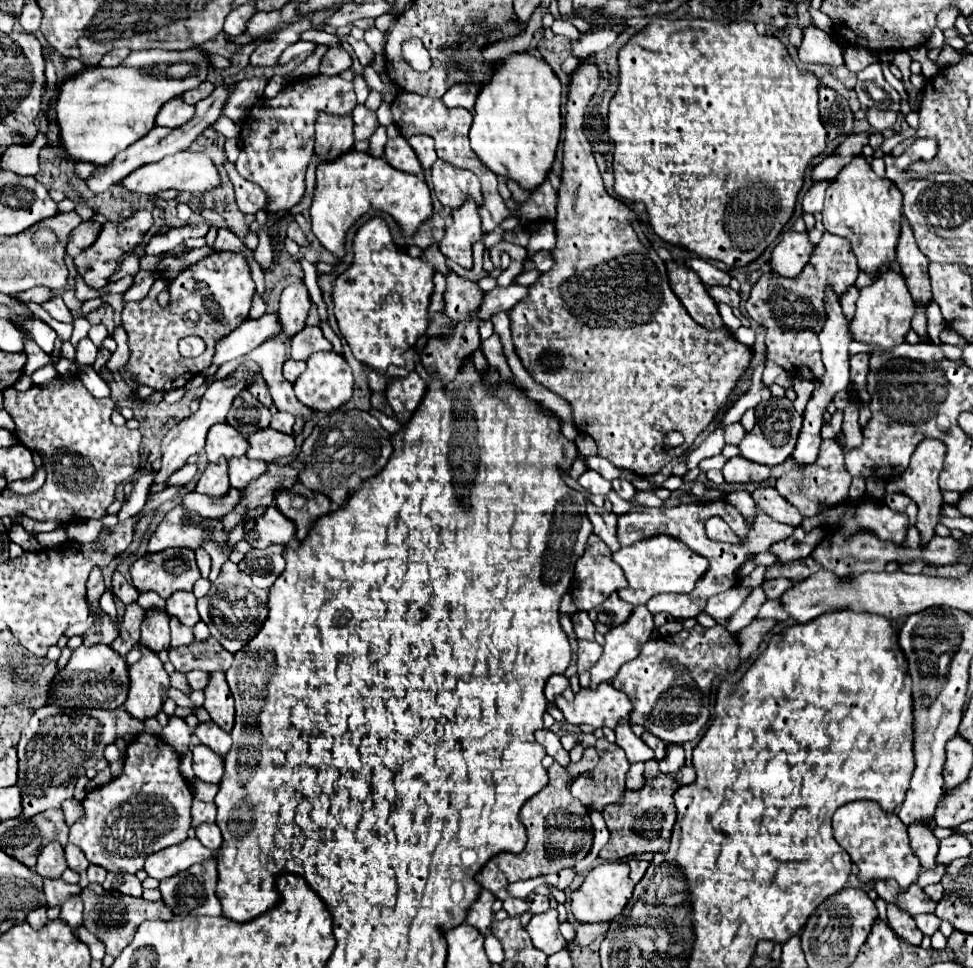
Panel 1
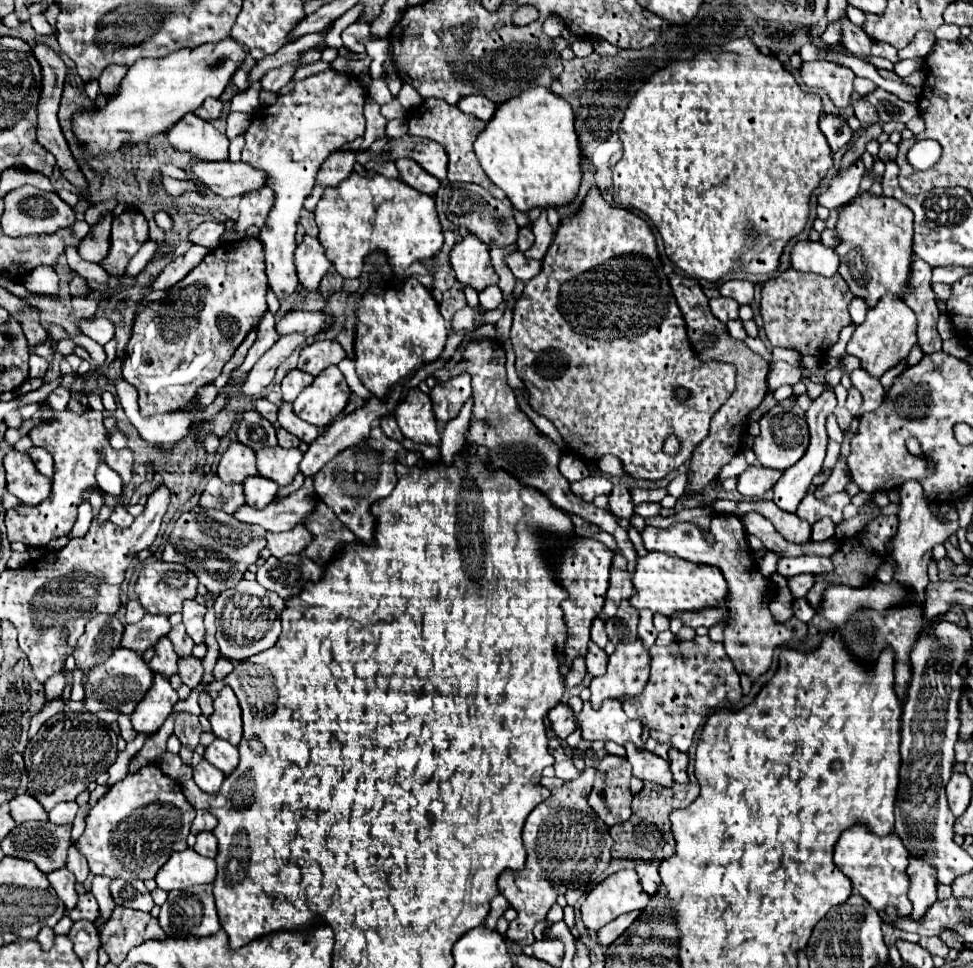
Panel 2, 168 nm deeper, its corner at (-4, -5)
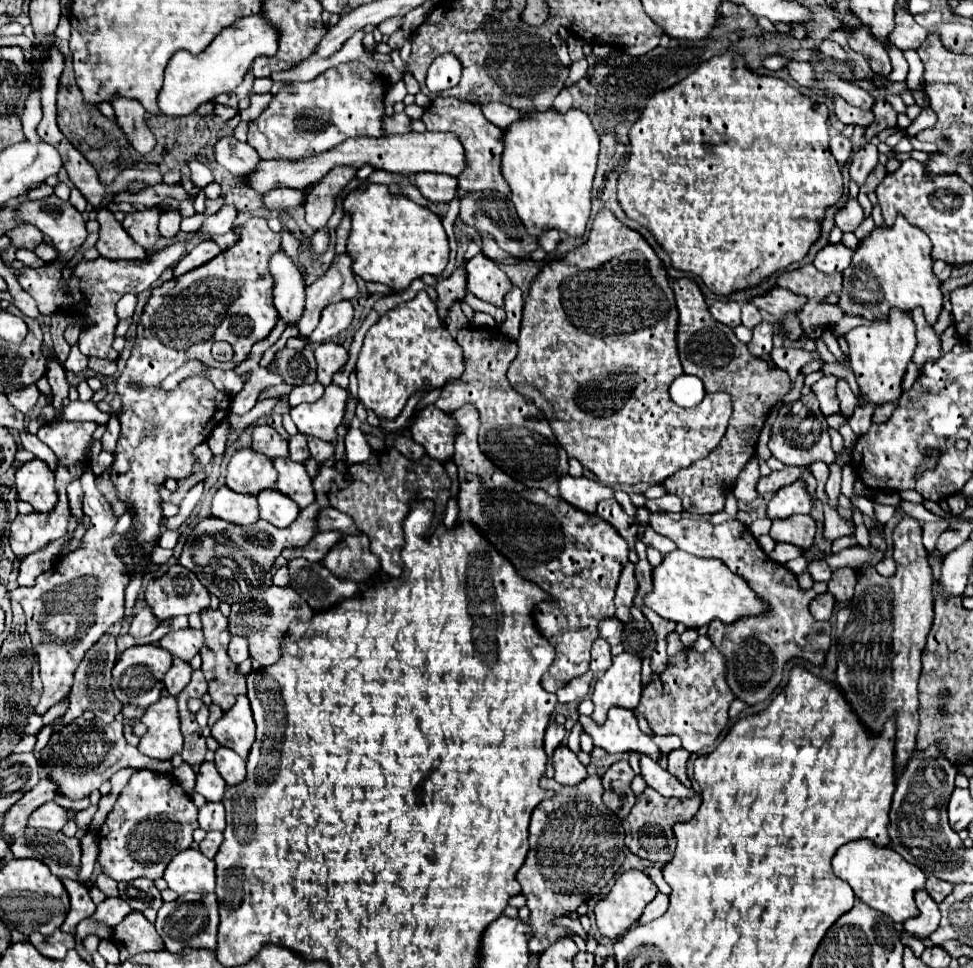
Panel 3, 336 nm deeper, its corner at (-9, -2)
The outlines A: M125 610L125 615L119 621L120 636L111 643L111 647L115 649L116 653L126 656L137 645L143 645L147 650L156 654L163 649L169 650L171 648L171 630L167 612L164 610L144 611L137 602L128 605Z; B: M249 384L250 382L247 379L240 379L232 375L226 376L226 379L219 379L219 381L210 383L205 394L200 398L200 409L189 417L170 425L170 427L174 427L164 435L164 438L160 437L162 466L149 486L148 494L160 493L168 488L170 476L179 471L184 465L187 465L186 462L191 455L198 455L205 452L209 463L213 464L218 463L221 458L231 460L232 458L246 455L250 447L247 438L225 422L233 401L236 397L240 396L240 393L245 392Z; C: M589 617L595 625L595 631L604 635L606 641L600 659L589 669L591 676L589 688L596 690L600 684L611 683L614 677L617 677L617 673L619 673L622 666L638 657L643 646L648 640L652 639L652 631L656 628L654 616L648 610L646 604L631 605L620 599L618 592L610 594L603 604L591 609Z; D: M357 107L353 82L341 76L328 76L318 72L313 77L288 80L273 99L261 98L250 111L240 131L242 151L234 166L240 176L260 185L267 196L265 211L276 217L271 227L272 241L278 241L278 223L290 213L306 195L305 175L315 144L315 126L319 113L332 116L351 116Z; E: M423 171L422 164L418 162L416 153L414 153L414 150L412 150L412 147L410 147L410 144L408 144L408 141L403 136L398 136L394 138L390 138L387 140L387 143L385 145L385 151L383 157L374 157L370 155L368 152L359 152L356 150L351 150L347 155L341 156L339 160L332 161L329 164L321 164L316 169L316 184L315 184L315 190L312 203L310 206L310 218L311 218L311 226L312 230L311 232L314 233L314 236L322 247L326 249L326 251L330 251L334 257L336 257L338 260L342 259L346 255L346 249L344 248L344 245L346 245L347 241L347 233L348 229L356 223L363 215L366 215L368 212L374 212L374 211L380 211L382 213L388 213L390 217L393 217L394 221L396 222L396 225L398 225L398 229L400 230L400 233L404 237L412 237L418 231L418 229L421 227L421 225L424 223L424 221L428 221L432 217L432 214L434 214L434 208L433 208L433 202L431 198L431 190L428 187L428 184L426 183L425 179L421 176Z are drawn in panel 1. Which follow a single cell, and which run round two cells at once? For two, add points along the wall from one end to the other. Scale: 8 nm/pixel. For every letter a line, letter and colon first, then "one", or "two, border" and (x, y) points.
A: two, border (147, 611), (140, 624), (138, 644)
B: two, border (224, 422), (217, 422), (207, 431), (204, 451)
C: two, border (635, 606), (629, 617), (604, 635)
D: one
E: two, border (383, 157), (397, 170), (420, 176)

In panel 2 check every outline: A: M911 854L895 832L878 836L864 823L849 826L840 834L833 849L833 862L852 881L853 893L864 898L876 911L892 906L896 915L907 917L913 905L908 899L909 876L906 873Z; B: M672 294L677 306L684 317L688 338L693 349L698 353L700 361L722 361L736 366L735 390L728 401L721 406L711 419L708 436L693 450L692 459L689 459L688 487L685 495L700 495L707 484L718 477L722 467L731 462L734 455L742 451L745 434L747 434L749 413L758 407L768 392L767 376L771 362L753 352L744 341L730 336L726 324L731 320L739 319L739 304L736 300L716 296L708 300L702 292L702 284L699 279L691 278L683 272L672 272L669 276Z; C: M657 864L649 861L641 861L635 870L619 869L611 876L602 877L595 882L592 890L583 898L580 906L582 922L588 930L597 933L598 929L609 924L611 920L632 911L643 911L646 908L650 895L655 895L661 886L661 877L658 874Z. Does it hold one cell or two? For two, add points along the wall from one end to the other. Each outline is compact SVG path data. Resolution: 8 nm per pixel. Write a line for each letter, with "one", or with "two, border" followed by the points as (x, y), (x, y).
A: one
B: two, border (709, 300), (708, 308), (711, 313), (725, 324)
C: two, border (635, 870), (641, 887), (649, 895)

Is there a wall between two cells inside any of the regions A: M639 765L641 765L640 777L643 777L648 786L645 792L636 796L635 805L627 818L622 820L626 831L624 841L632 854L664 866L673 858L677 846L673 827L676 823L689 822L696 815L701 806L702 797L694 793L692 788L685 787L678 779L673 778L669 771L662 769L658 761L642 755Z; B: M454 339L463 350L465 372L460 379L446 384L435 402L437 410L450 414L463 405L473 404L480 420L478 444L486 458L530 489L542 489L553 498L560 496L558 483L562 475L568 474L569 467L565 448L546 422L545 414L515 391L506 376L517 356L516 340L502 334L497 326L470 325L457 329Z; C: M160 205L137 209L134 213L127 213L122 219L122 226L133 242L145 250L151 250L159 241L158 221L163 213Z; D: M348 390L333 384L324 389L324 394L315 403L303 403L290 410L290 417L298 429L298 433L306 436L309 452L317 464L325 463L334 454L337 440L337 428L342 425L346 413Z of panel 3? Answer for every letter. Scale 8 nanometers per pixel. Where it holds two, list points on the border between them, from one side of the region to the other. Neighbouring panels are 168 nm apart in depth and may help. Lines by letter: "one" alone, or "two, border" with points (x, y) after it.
A: two, border (648, 786), (662, 796), (667, 797), (690, 798), (695, 793)
B: one
C: one
D: two, border (306, 436), (310, 435), (333, 444)

